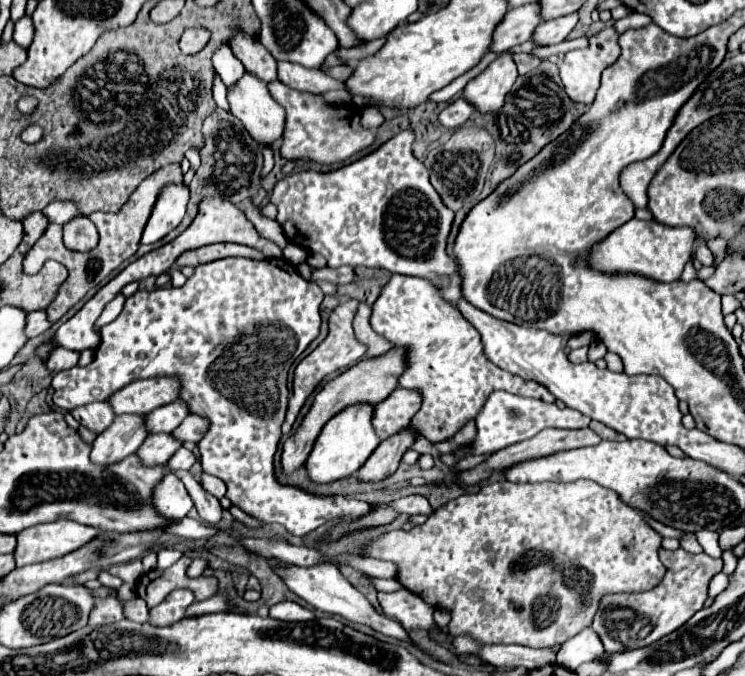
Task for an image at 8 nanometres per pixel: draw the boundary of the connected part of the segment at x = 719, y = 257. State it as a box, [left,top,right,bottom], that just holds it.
[707,237,727,267]

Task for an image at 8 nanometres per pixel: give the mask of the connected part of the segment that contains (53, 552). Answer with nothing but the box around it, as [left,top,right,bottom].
[14,519,98,567]

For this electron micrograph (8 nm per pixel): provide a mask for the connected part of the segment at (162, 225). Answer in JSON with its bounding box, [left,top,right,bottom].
[142,183,190,243]

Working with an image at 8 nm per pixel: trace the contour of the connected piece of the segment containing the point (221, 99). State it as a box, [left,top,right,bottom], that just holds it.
[214,73,228,109]

